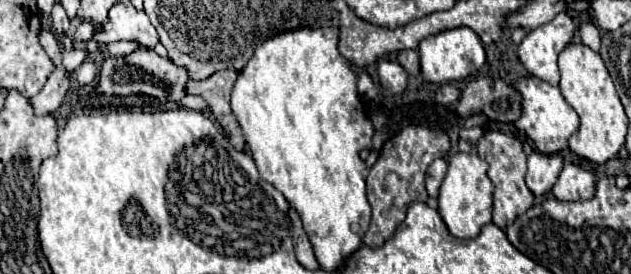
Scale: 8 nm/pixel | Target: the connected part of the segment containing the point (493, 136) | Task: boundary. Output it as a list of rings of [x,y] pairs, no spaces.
[[[486,130],[477,142],[477,152],[485,156],[489,164],[487,176],[491,178],[495,186],[493,194],[493,224],[499,228],[509,226],[519,214],[527,212],[533,206],[533,194],[525,184],[525,172],[527,172],[527,156],[523,154],[521,142],[511,134],[506,134],[497,130]]]

